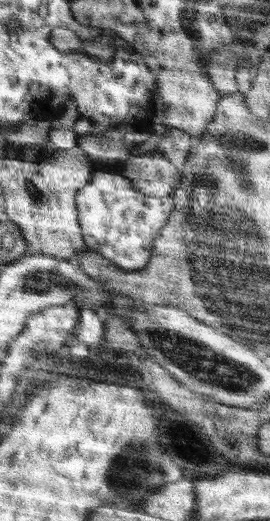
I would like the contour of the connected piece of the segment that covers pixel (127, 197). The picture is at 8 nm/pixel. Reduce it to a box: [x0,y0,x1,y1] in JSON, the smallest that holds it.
[76,170,174,273]

